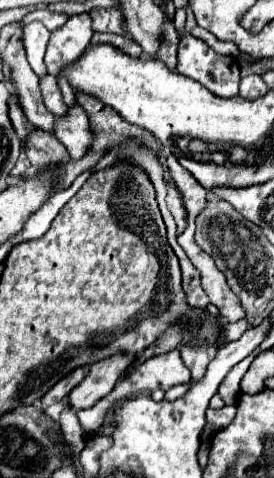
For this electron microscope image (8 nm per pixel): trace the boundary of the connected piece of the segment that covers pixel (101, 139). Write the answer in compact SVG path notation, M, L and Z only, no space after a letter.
M77 94L77 100L79 100L79 104L83 104L83 108L89 116L93 144L83 158L67 162L67 184L71 184L81 172L93 168L105 150L109 150L111 146L119 144L125 138L147 140L153 148L157 148L147 130L127 124L113 108L107 108L105 104L101 104L99 100L95 100L93 96L87 96L87 94Z

